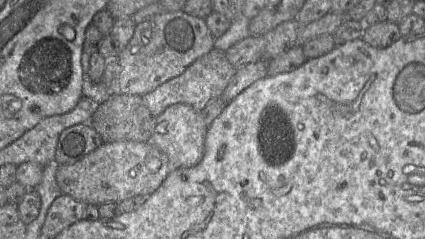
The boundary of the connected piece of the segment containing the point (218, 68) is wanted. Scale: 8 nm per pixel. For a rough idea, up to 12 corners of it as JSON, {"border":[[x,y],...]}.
{"border":[[213,48],[142,99],[154,118],[168,106],[201,111],[236,70]]}

